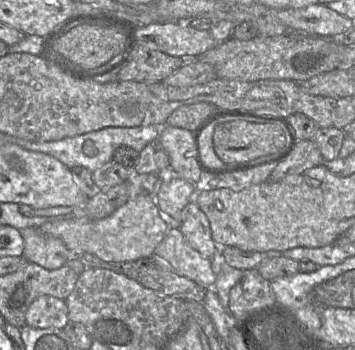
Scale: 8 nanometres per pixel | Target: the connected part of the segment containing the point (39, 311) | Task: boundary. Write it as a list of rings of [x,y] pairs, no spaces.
[[[41,295],[29,306],[25,314],[26,325],[34,328],[60,328],[68,323],[68,307],[65,300]]]

